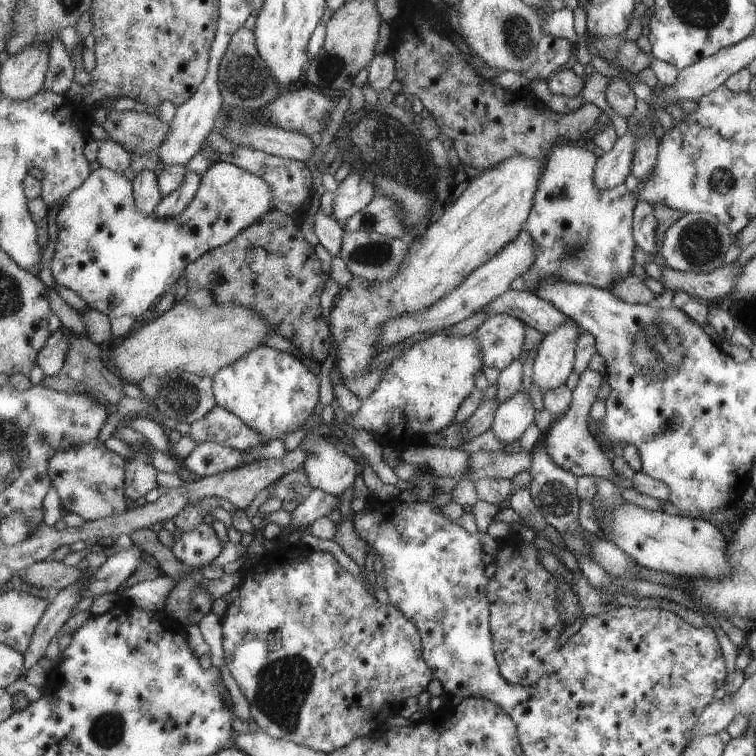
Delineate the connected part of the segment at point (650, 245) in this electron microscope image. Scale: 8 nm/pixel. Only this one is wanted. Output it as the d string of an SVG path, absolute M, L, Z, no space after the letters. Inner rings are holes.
M638 201L633 218L633 234L636 243L644 252L660 252L656 240L657 220L653 206L646 201Z

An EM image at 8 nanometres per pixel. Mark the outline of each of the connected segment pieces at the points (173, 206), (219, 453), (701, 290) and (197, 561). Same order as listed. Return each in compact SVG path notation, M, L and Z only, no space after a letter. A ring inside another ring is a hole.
M197 172L186 173L185 181L168 196L163 196L153 210L157 216L173 217L180 214L197 194L201 186L201 178Z
M206 441L199 443L180 464L196 476L207 477L254 461L244 451Z
M726 263L711 273L683 273L670 267L661 267L659 281L664 288L673 292L683 290L692 298L711 303L717 298L728 295L736 286L738 277L743 271L742 265Z
M202 522L191 531L178 530L174 533L173 553L179 561L196 570L212 563L222 549L223 542L212 525Z

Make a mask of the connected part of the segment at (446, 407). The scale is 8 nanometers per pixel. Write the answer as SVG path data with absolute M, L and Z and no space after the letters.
M436 332L429 338L420 340L419 342L416 342L416 344L410 346L410 348L406 348L404 352L402 352L402 356L400 356L400 358L395 358L391 362L390 366L388 366L386 370L383 371L382 381L380 381L380 383L377 385L376 390L370 394L366 400L363 400L363 405L361 406L360 410L356 412L356 415L352 416L348 414L348 423L352 426L355 426L357 429L363 428L364 430L367 430L384 447L392 444L397 450L400 450L401 448L405 448L410 444L422 445L423 440L429 432L430 434L436 434L440 432L440 430L446 429L449 425L456 421L457 410L461 408L462 401L464 401L465 398L468 397L469 394L472 393L475 389L474 382L476 382L476 372L481 370L483 366L484 362L482 360L481 346L475 339L474 333L463 337L455 337L454 335Z

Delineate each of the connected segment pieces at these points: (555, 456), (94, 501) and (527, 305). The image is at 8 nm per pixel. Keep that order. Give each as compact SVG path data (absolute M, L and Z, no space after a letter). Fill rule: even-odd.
M586 369L580 374L568 410L555 421L551 430L546 433L545 451L550 455L554 464L577 477L591 475L596 476L596 478L608 479L615 484L618 474L612 467L611 454L602 448L601 442L596 438L589 415L592 404L596 402L596 394L598 394L603 377L601 373L590 369Z
M99 439L74 445L69 449L60 449L48 458L49 475L52 485L56 488L61 508L68 513L81 516L85 521L93 521L104 517L112 517L124 513L129 508L125 494L125 458L108 449Z
M509 288L480 310L481 313L507 315L521 319L543 335L557 329L563 322L572 321L550 303L539 299L530 291L515 291Z

